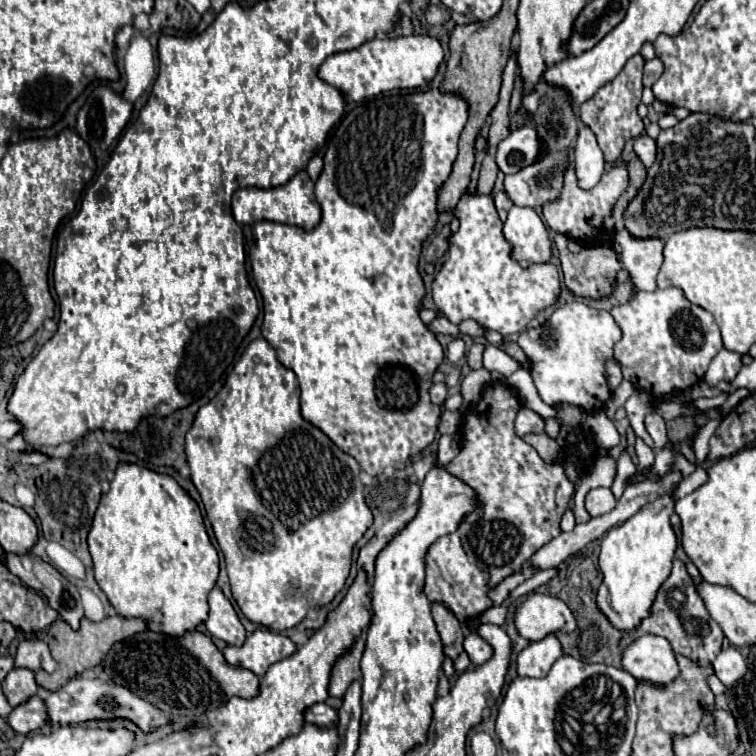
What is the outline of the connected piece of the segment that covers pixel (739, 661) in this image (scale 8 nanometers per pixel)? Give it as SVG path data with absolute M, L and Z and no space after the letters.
M728 647L728 649L722 649L714 659L714 671L726 687L732 687L738 679L744 677L746 661L736 647Z

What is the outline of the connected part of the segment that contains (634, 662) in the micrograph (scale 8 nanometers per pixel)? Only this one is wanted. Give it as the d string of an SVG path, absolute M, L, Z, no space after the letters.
M640 635L622 653L622 667L638 681L670 683L676 679L678 665L672 647L664 637Z

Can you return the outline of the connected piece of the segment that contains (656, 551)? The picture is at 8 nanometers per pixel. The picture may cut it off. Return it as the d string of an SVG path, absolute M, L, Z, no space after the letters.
M668 491L656 501L644 505L622 525L612 527L602 541L600 569L604 573L604 581L598 589L598 605L600 611L618 629L636 629L640 621L648 617L648 609L652 605L652 597L656 597L656 589L660 589L660 585L668 579L678 547L676 533L670 525L674 501L674 491Z

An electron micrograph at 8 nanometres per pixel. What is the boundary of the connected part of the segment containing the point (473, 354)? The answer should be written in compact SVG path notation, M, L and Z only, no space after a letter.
M480 343L472 345L472 349L468 351L468 357L466 357L470 369L480 369L482 367L482 353L484 353L484 345L480 345Z

